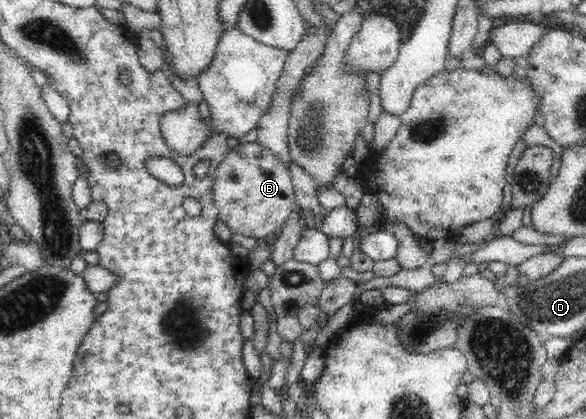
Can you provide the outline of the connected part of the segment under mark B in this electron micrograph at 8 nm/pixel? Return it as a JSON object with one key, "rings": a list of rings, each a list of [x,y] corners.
{"rings":[[[259,142],[239,144],[230,150],[215,172],[212,190],[218,220],[245,238],[271,240],[275,230],[282,228],[297,208],[288,166]]]}

